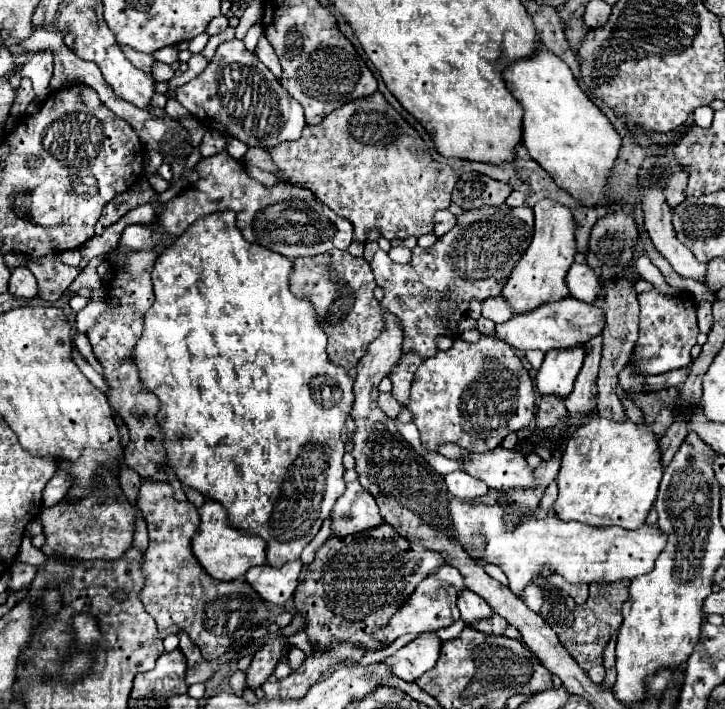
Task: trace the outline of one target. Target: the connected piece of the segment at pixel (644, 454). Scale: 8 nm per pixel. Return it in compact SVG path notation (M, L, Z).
M595 416L565 444L557 476L559 498L555 512L565 522L577 520L589 526L639 528L657 498L661 476L661 446L649 422L635 424L629 418L617 422Z

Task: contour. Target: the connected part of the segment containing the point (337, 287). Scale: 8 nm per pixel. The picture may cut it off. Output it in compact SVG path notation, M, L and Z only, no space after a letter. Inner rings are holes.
M331 250L327 254L299 258L293 260L293 274L291 274L291 290L297 296L307 296L317 316L321 318L323 330L329 338L329 358L343 368L353 368L367 352L367 346L375 334L383 328L383 320L379 314L379 302L373 296L375 278L365 258L355 258L345 250Z

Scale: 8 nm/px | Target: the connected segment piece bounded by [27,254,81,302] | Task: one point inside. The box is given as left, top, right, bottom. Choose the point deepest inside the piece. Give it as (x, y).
(53, 277)

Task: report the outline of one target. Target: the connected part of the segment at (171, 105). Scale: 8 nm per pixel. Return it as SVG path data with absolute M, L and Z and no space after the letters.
M173 98L167 100L165 114L167 114L169 118L187 118L187 116L191 116L191 114L189 114L187 110L183 110L183 106L179 106L179 102L175 102Z

